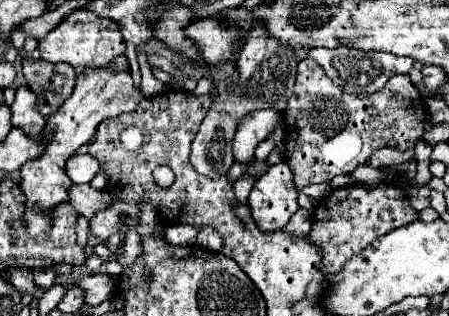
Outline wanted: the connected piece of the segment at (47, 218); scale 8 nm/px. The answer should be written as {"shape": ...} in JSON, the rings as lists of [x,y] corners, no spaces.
{"shape":[[[124,55],[116,57],[108,67],[84,71],[84,75],[76,77],[76,87],[72,95],[62,103],[56,113],[52,113],[52,117],[46,117],[46,127],[40,135],[44,139],[44,155],[30,159],[28,163],[24,163],[24,167],[20,167],[20,189],[26,195],[26,211],[22,215],[26,235],[46,235],[52,229],[52,211],[60,203],[68,201],[68,187],[72,185],[72,181],[64,173],[66,159],[94,137],[96,127],[104,119],[134,111],[142,99],[144,95],[134,87],[132,75],[128,71],[128,59]]]}

